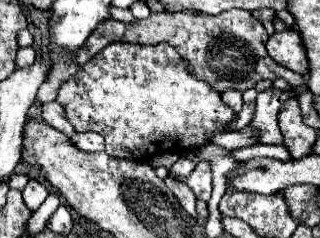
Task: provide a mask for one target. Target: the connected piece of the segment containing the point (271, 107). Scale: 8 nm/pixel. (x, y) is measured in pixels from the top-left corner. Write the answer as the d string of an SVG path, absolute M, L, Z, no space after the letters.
M269 88L257 94L257 106L255 106L255 114L249 126L257 130L259 144L283 144L283 136L277 124L277 114L279 114L281 104L289 96L295 96L295 92L293 90L281 92L281 90Z

